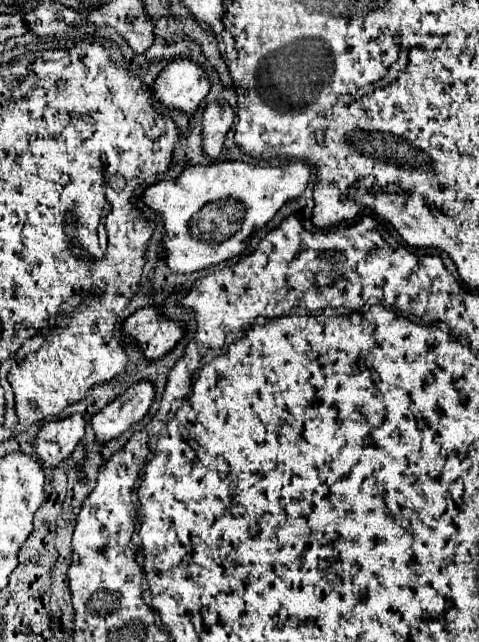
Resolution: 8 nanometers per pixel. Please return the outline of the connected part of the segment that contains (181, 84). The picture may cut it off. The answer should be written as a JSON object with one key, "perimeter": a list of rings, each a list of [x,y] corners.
{"perimeter":[[[182,58],[172,60],[156,80],[154,96],[168,108],[194,114],[210,90],[210,80],[202,66]]]}

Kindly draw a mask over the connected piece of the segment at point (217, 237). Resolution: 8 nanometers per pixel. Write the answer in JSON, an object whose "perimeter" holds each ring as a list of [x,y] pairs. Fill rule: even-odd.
{"perimeter":[[[226,160],[208,166],[188,166],[176,180],[152,184],[142,200],[164,216],[166,264],[172,272],[186,274],[204,270],[240,256],[244,242],[288,202],[298,198],[310,182],[310,166],[288,162],[282,166],[254,166]]]}

